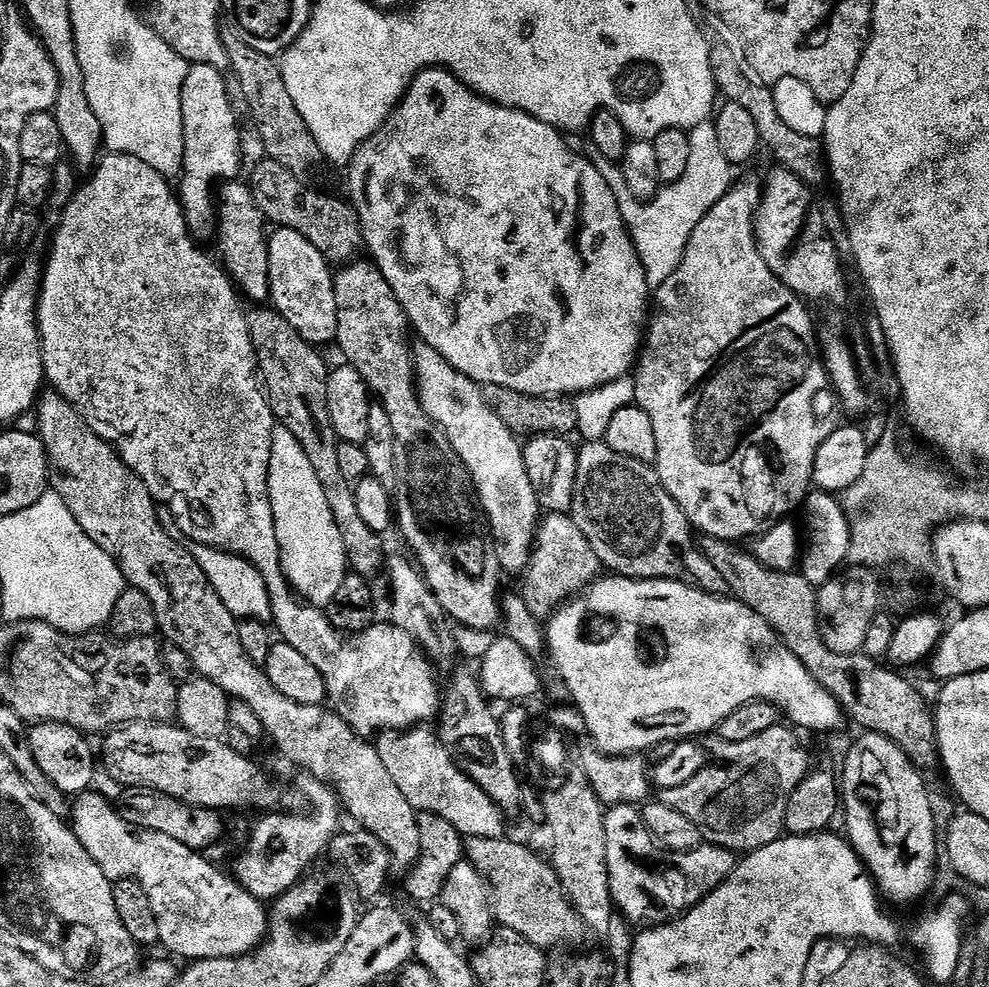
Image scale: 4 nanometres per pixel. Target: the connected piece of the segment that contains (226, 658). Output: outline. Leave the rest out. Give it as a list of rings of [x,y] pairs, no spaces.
[[[51,390],[41,391],[34,409],[38,418],[38,435],[44,444],[46,458],[48,459],[48,487],[51,491],[66,502],[70,514],[82,526],[82,530],[102,548],[117,563],[118,569],[124,576],[124,583],[127,587],[134,590],[142,590],[146,598],[150,598],[150,606],[154,606],[154,618],[159,635],[165,641],[178,650],[182,650],[190,658],[193,669],[203,679],[214,682],[232,700],[246,702],[250,710],[254,710],[258,722],[262,722],[265,737],[271,742],[290,763],[296,768],[301,768],[301,773],[313,776],[315,780],[320,780],[323,784],[333,789],[340,797],[343,811],[348,812],[357,820],[359,827],[363,831],[374,834],[374,838],[381,840],[388,848],[388,853],[392,856],[392,863],[397,869],[407,870],[418,862],[420,857],[420,835],[418,834],[418,822],[420,817],[414,806],[406,802],[402,790],[398,790],[398,785],[394,782],[394,777],[390,775],[390,770],[382,763],[382,758],[378,758],[378,750],[371,739],[359,736],[348,723],[342,719],[337,712],[333,712],[331,707],[324,704],[303,704],[294,702],[294,698],[286,698],[274,682],[270,682],[267,671],[263,667],[257,666],[246,658],[246,650],[242,650],[242,641],[238,639],[238,621],[230,610],[226,610],[226,605],[222,603],[222,598],[210,586],[210,578],[198,566],[198,562],[193,558],[191,551],[187,547],[183,548],[170,533],[164,529],[164,524],[160,521],[158,505],[152,499],[150,490],[138,478],[130,466],[126,466],[123,458],[117,454],[115,447],[107,444],[78,414],[78,410],[66,398],[62,398],[58,393]]]

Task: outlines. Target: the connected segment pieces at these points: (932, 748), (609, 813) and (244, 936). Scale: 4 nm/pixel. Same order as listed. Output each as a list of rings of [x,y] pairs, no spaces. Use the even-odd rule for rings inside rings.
[[[701,535],[698,543],[700,551],[722,574],[728,592],[741,600],[754,614],[763,618],[778,634],[778,638],[834,694],[834,698],[844,709],[845,717],[852,720],[864,732],[882,734],[890,738],[910,758],[910,762],[919,768],[921,773],[929,774],[941,767],[940,747],[936,737],[936,713],[933,705],[907,680],[907,675],[887,663],[871,660],[869,656],[857,654],[834,654],[822,642],[818,602],[816,601],[817,585],[806,582],[806,578],[796,570],[779,572],[770,570],[758,562],[751,551],[742,549],[735,543],[719,540],[713,536]]]
[[[631,804],[612,806],[604,813],[606,830],[606,862],[609,868],[609,884],[612,898],[617,909],[622,910],[625,918],[633,925],[643,925],[644,888],[656,892],[664,887],[660,900],[676,914],[683,914],[695,904],[701,904],[719,884],[725,884],[738,863],[737,853],[726,850],[717,844],[699,844],[692,852],[663,853],[656,839],[648,833],[644,817],[639,807]],[[659,864],[664,867],[660,872]],[[648,868],[649,876],[644,876]]]
[[[96,790],[82,792],[71,801],[70,827],[78,842],[82,842],[86,854],[98,862],[102,874],[106,874],[108,880],[133,880],[142,886],[142,890],[146,890],[154,918],[158,918],[160,944],[168,947],[173,952],[173,957],[181,956],[184,962],[195,962],[246,956],[263,944],[264,937],[268,935],[269,909],[261,900],[251,896],[231,875],[223,876],[207,860],[207,855],[193,852],[166,834],[129,826],[120,816],[117,805],[113,801],[111,804],[106,797],[99,796]]]

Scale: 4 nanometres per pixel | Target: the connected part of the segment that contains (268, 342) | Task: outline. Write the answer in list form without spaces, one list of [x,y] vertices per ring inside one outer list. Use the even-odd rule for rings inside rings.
[[[252,306],[246,312],[248,329],[252,345],[256,351],[256,367],[262,381],[264,395],[268,397],[268,405],[272,415],[276,417],[279,427],[290,430],[294,438],[302,446],[306,459],[322,485],[326,494],[326,502],[330,505],[330,514],[334,514],[334,522],[342,534],[342,546],[348,555],[351,571],[357,576],[375,581],[376,575],[386,568],[386,555],[381,533],[370,530],[359,514],[354,502],[356,493],[353,481],[347,480],[341,473],[338,463],[338,446],[336,431],[330,422],[330,406],[326,402],[326,382],[330,364],[320,357],[321,349],[315,344],[306,342],[281,312],[271,306]]]

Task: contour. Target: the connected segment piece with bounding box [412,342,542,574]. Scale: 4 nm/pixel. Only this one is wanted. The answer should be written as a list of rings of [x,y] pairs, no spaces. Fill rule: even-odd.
[[[423,342],[412,345],[412,355],[416,362],[416,393],[420,396],[422,408],[438,427],[450,438],[450,446],[462,458],[468,473],[472,475],[472,483],[476,485],[476,494],[480,506],[484,510],[488,527],[496,541],[501,569],[505,573],[517,572],[523,574],[532,561],[532,550],[536,547],[536,529],[540,527],[542,509],[538,502],[538,494],[534,494],[534,482],[530,482],[530,474],[526,474],[526,462],[521,441],[504,425],[502,418],[494,414],[494,410],[486,402],[481,385],[474,383],[466,374],[454,370],[434,346]]]

